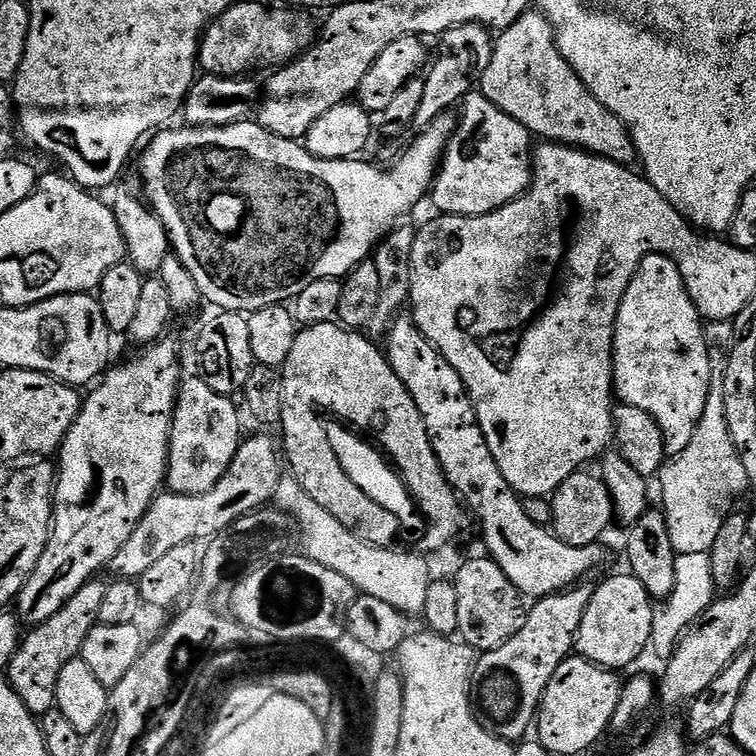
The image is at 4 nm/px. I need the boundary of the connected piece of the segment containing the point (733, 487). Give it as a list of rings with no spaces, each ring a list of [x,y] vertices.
[[[726,320],[709,321],[704,327],[704,337],[711,368],[706,408],[689,446],[682,454],[665,461],[656,476],[667,533],[671,548],[677,555],[711,553],[714,539],[730,510],[728,508],[750,486],[745,464],[741,462],[733,445],[728,419],[725,418],[725,390],[728,369],[731,367],[733,323]]]

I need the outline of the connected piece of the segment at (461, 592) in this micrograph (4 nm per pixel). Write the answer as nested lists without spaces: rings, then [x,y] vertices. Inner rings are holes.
[[[483,559],[466,561],[457,570],[456,576],[454,575],[458,590],[456,632],[463,643],[481,653],[502,646],[511,636],[518,634],[518,630],[522,630],[526,615],[526,604],[520,591],[512,585],[510,578],[506,578],[506,574],[502,574],[502,570],[492,559]]]

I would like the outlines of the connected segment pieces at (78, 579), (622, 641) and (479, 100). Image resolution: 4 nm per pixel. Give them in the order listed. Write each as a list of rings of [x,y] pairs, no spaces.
[[[160,338],[147,345],[141,356],[125,364],[113,363],[103,373],[104,384],[97,383],[91,389],[93,392],[83,397],[80,413],[60,443],[60,468],[58,464],[52,494],[52,530],[42,558],[38,558],[35,570],[28,576],[18,597],[19,615],[28,616],[29,625],[54,618],[54,614],[78,594],[80,587],[99,573],[96,572],[99,568],[107,569],[111,565],[114,554],[126,546],[126,538],[134,534],[138,522],[142,522],[146,510],[165,483],[173,410],[182,383],[180,348],[174,341],[166,339]]]
[[[627,575],[612,576],[595,585],[576,631],[575,651],[583,660],[594,662],[600,668],[621,670],[649,647],[654,600],[636,575]]]
[[[473,90],[464,97],[458,108],[456,128],[444,149],[436,179],[432,181],[430,200],[436,203],[436,212],[446,216],[485,216],[498,210],[503,204],[518,199],[528,191],[534,179],[534,137],[522,122],[510,118],[494,102],[484,97],[483,92]]]

